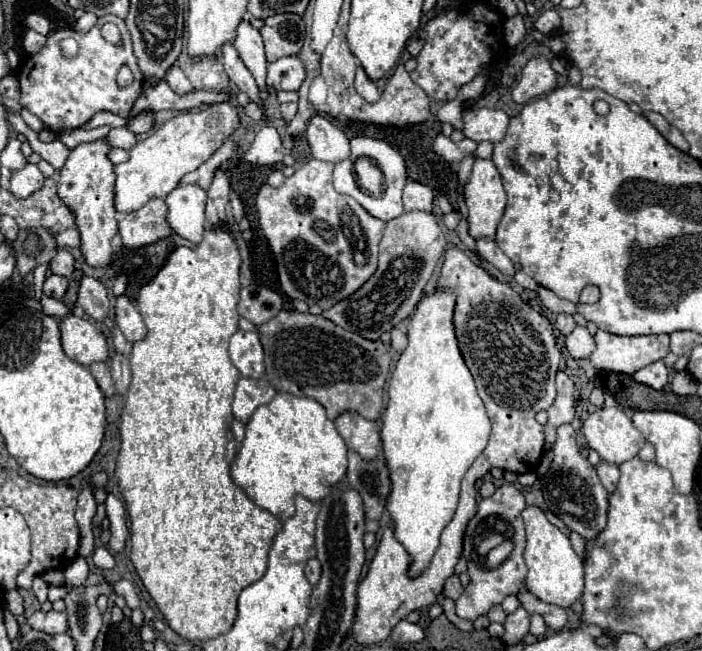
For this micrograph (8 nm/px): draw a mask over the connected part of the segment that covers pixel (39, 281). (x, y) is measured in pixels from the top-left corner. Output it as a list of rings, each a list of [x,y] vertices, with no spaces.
[[[45,264],[39,265],[33,270],[33,287],[35,291],[35,299],[39,301],[43,296],[42,287],[46,279],[46,271],[48,266]]]

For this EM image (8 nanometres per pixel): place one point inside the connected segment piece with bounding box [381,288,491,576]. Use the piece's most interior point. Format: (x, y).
(435, 425)

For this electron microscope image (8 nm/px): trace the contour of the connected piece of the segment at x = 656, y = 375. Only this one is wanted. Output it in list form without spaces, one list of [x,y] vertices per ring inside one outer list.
[[[659,360],[659,362],[653,362],[645,368],[641,368],[639,372],[635,372],[633,378],[641,384],[647,384],[647,386],[655,388],[655,390],[663,390],[663,386],[669,380],[669,374],[667,374],[667,368],[665,368],[663,360]]]

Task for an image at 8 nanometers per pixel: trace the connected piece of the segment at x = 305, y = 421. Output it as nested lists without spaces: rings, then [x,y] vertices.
[[[279,392],[269,404],[259,406],[245,424],[245,438],[231,462],[231,478],[245,494],[261,508],[275,514],[281,522],[293,516],[293,500],[297,494],[319,502],[327,496],[327,490],[345,476],[347,470],[347,446],[335,424],[325,416],[323,406],[313,398],[297,398],[293,394]]]

